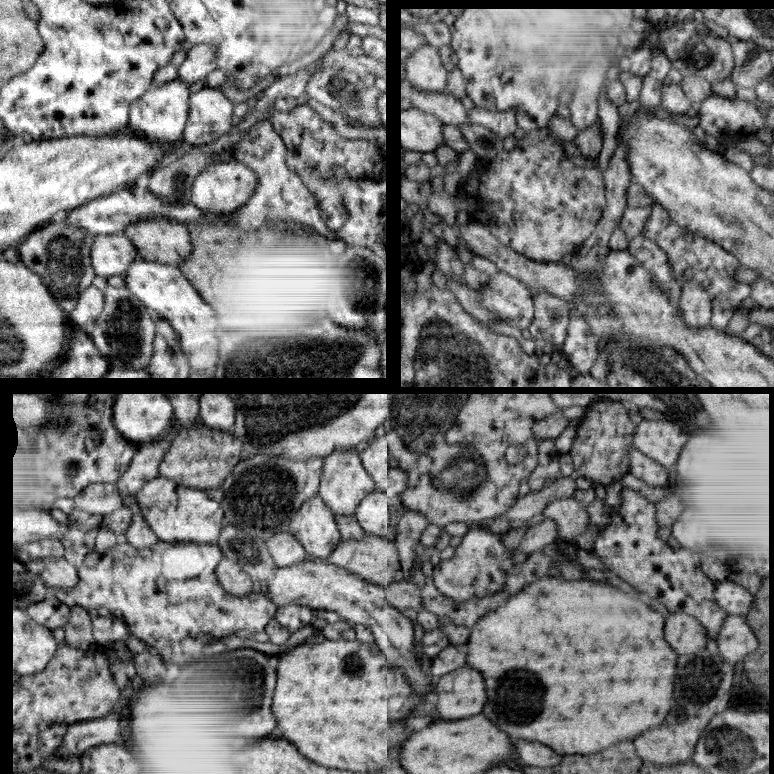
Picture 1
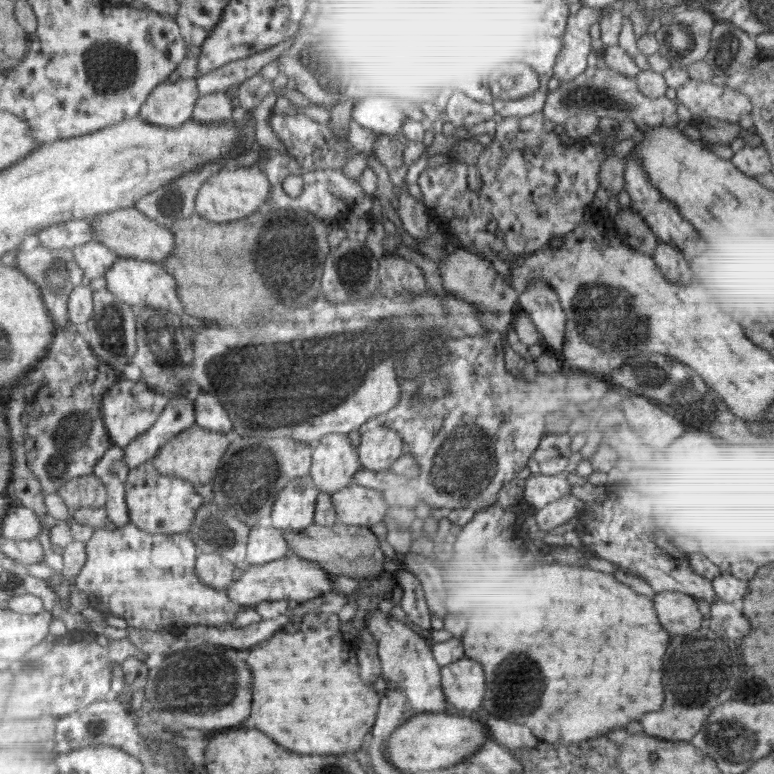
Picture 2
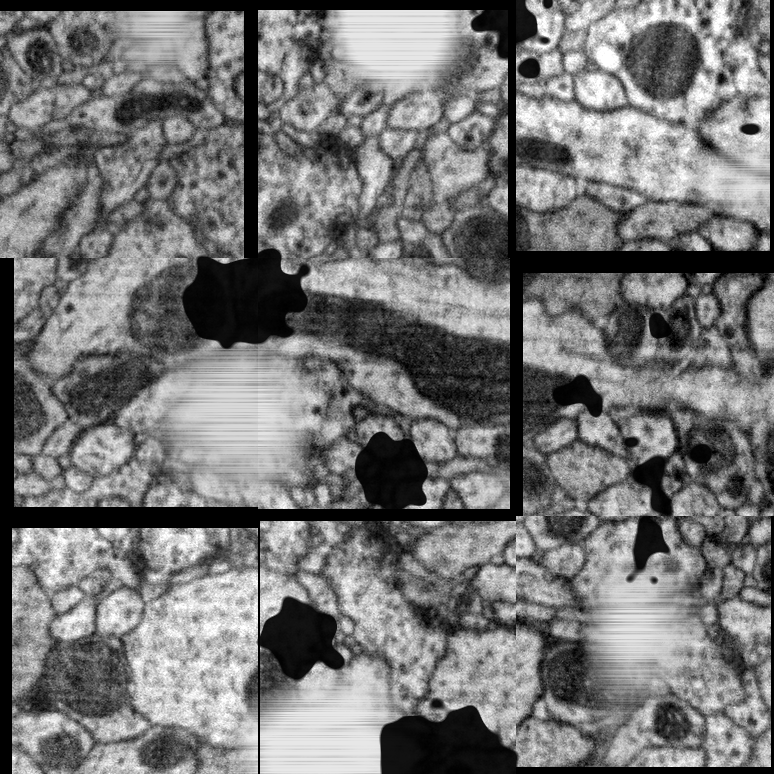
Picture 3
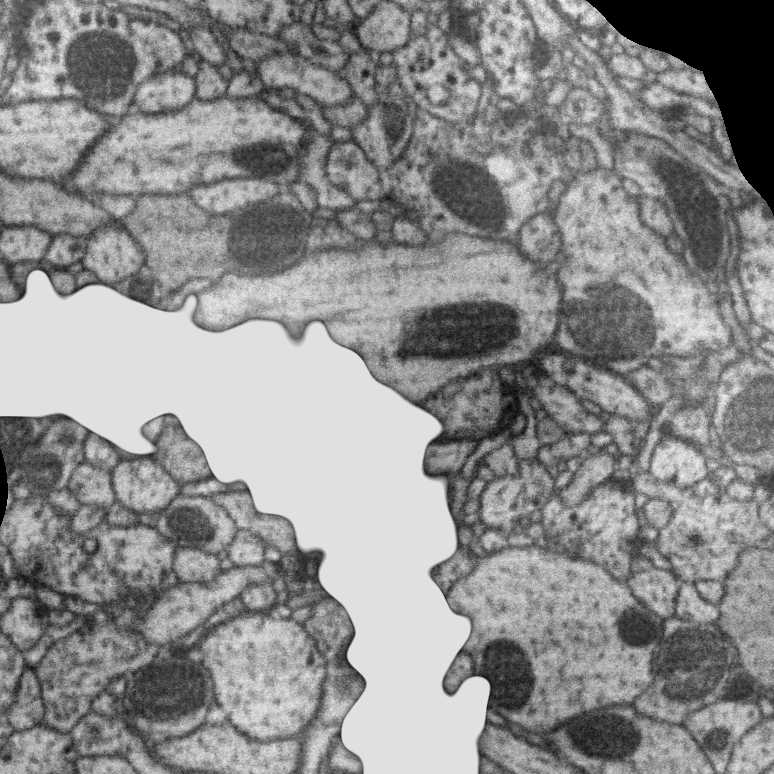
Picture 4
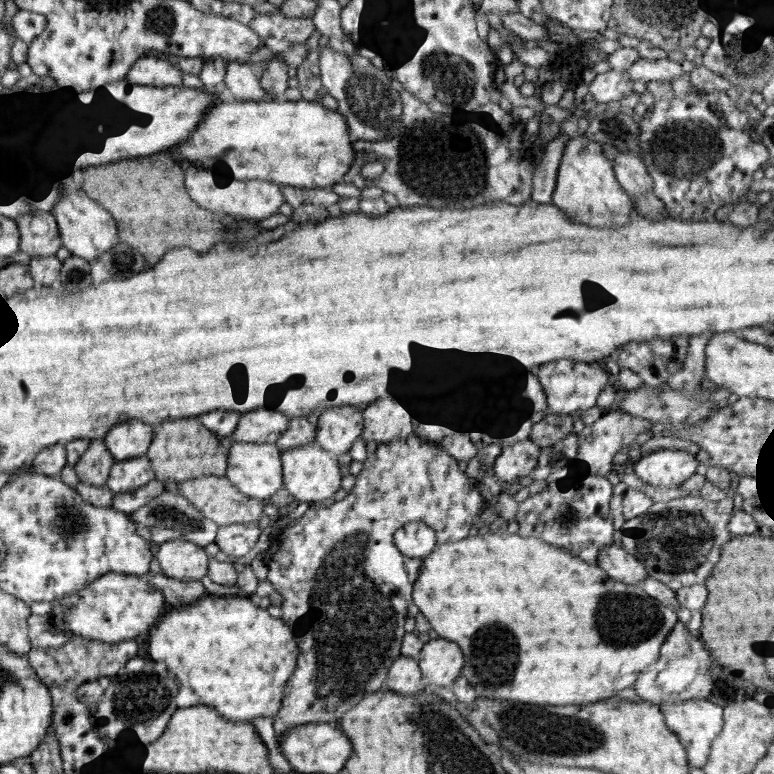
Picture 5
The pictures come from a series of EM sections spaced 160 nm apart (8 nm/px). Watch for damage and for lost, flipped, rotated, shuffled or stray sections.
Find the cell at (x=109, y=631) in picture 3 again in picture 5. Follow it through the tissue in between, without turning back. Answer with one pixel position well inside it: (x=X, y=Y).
(x=619, y=565)

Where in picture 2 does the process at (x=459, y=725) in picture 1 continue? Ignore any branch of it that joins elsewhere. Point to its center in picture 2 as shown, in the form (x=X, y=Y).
(x=431, y=741)

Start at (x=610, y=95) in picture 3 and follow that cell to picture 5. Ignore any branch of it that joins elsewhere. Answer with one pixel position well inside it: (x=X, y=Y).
(x=148, y=72)

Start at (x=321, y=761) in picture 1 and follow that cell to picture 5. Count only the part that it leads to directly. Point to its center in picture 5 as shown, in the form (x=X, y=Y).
(x=235, y=656)

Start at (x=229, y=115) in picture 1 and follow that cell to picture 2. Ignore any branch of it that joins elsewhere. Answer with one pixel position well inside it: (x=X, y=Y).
(x=212, y=108)

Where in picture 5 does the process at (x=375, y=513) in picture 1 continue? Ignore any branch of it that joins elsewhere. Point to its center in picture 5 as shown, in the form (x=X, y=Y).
(x=310, y=474)

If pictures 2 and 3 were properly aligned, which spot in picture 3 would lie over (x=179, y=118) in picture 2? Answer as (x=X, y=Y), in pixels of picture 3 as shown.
(x=589, y=111)

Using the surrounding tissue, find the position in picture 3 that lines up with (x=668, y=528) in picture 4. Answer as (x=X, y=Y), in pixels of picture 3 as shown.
(x=117, y=539)

